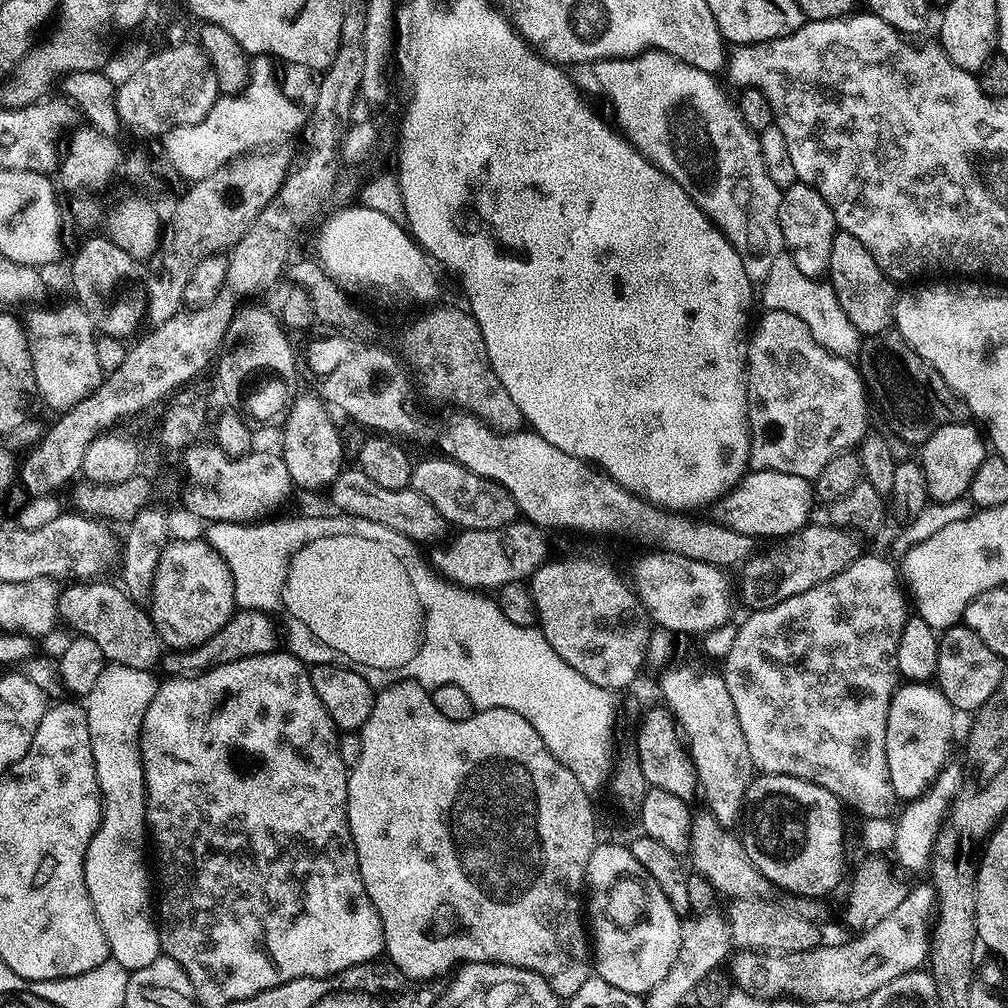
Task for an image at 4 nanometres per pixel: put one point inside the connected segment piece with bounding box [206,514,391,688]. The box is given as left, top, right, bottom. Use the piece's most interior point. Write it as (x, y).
(260, 554)

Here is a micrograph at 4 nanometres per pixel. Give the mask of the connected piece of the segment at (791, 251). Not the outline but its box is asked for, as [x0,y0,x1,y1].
[778,184,838,277]

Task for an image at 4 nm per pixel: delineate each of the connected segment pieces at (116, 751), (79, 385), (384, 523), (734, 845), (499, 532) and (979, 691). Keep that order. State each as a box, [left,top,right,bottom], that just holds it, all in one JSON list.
[[82,663,161,972],[26,303,106,414],[330,466,450,544],[690,810,778,901],[448,522,549,590],[934,626,1006,713]]

